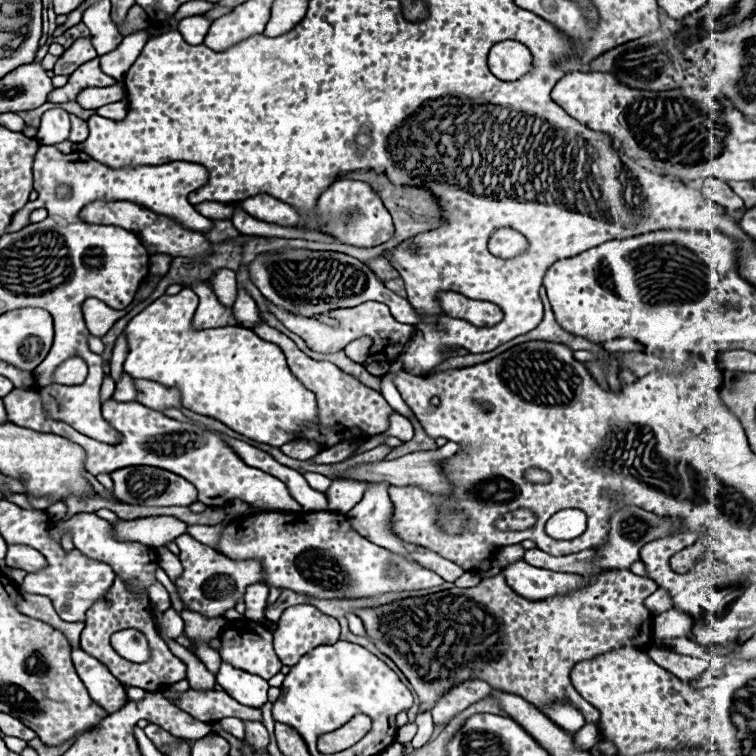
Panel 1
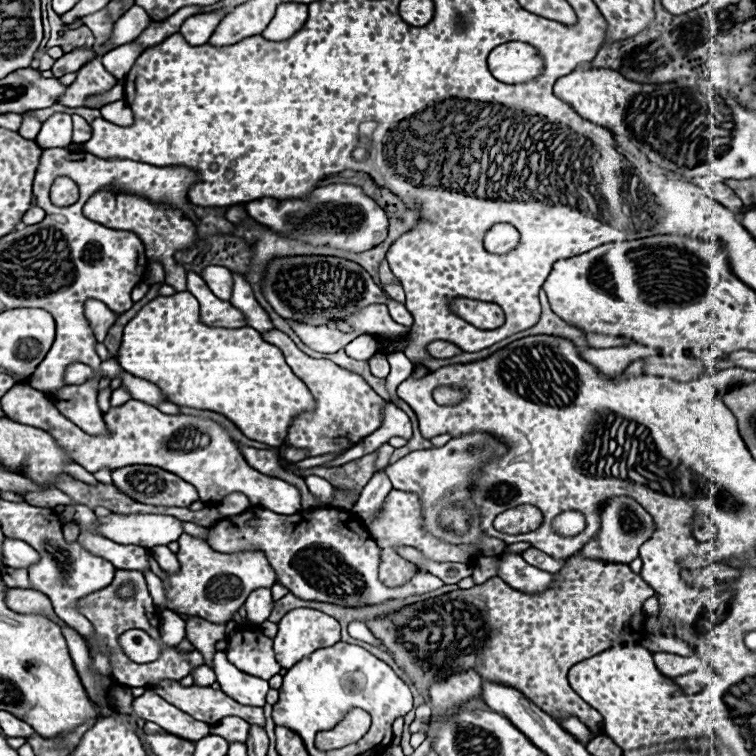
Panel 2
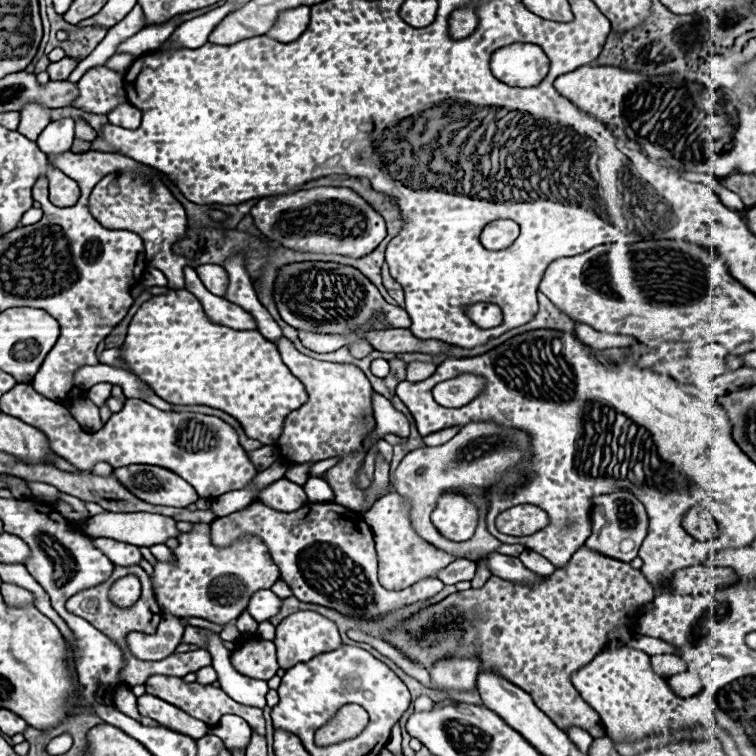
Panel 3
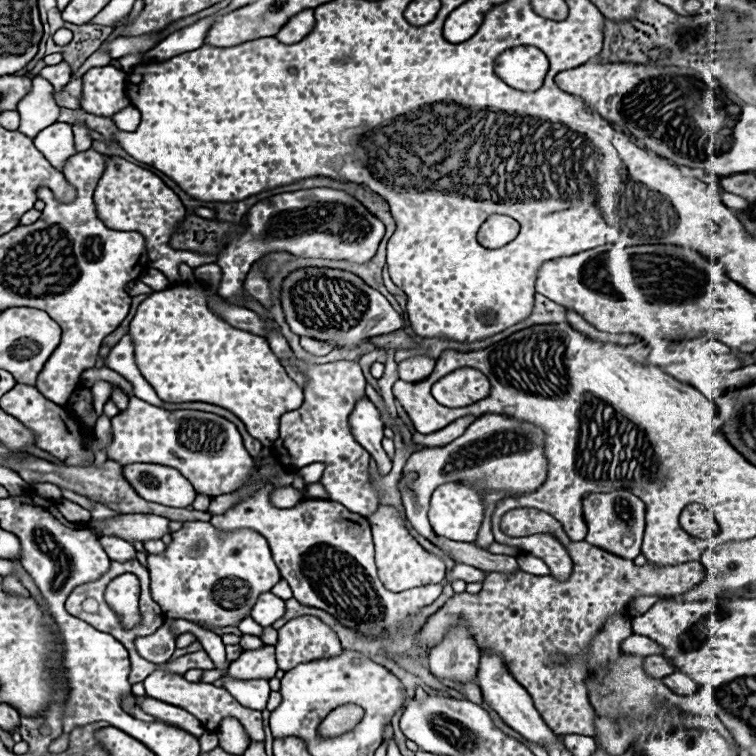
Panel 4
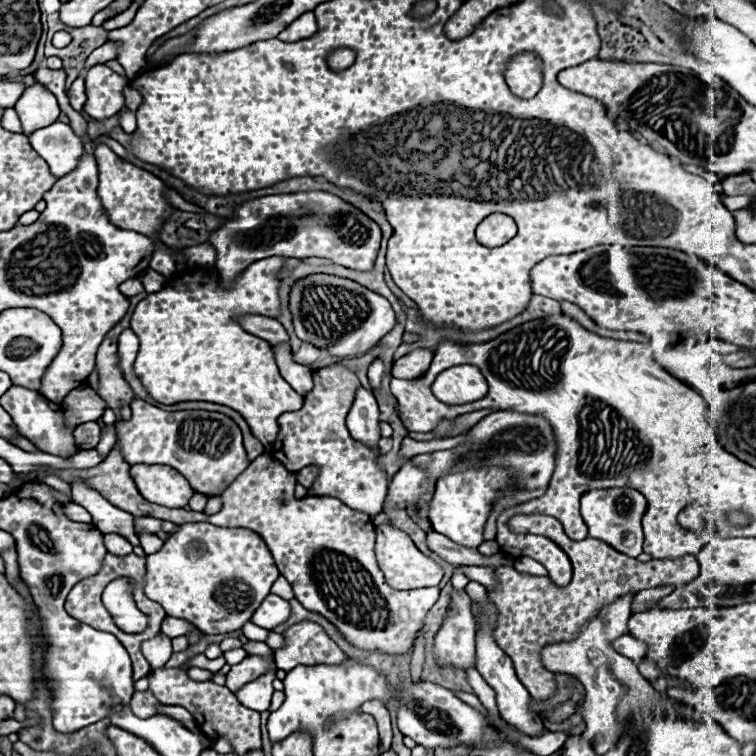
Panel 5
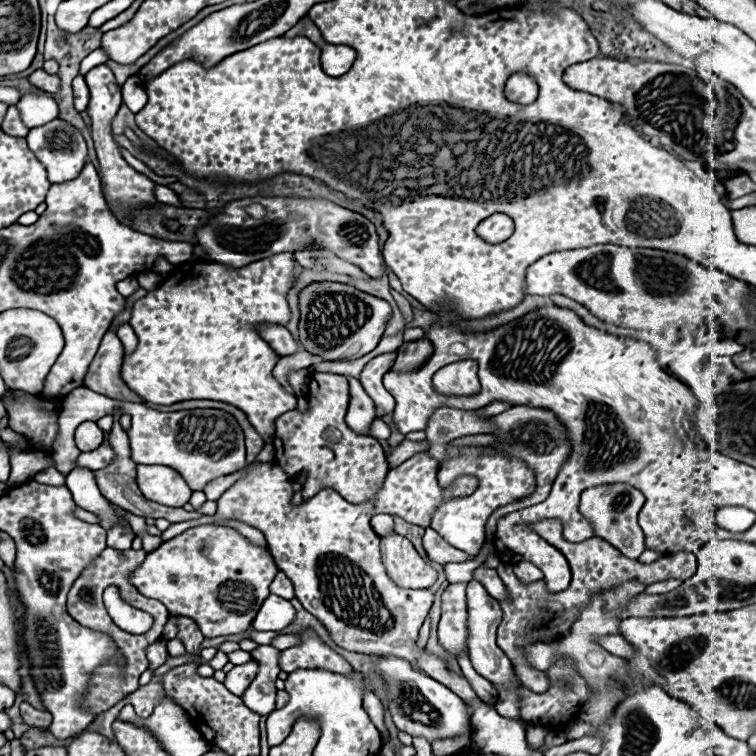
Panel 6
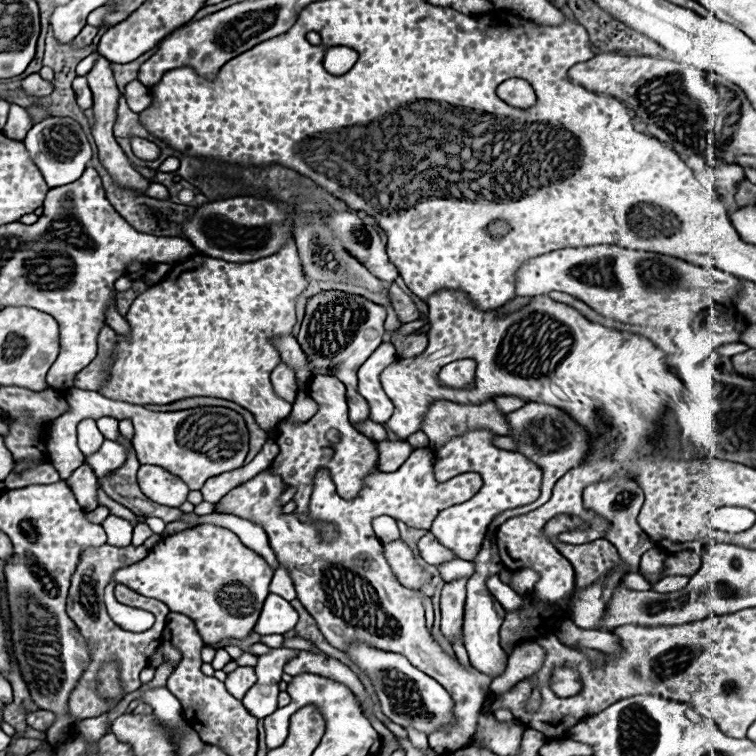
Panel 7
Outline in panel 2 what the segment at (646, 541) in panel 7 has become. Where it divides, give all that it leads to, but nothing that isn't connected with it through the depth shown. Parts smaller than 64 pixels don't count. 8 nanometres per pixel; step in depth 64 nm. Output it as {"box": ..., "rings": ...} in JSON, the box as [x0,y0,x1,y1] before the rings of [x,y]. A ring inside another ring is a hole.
{"box":[580,496,654,564],"rings":[[[612,496],[602,502],[600,510],[600,532],[584,546],[580,552],[588,558],[598,558],[606,562],[618,562],[618,564],[630,564],[634,558],[638,558],[638,548],[650,538],[654,532],[652,516],[630,496]]]}

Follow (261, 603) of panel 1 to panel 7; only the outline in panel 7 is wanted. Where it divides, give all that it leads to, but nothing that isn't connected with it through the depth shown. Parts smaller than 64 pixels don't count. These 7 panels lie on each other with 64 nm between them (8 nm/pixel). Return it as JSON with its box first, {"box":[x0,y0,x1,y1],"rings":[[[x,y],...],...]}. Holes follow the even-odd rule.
{"box":[254,594,298,636],"rings":[[[270,594],[264,602],[262,614],[260,614],[254,630],[262,636],[286,634],[288,630],[292,630],[296,626],[296,622],[298,622],[298,612],[290,606],[290,602],[286,602],[278,594]]]}

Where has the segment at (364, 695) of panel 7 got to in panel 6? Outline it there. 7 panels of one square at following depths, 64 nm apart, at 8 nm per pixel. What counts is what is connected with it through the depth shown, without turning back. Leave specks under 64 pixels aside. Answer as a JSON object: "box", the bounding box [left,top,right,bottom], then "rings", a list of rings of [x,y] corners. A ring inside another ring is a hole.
{"box":[280,630,389,741],"rings":[[[304,630],[298,634],[302,638],[300,646],[282,650],[280,654],[280,666],[284,672],[294,672],[298,668],[308,668],[308,670],[328,670],[328,672],[336,672],[336,674],[344,674],[350,676],[352,668],[350,664],[336,654],[334,650],[330,650],[312,630]],[[366,691],[366,694],[363,699],[363,708],[366,713],[369,715],[372,723],[376,726],[376,728],[380,731],[383,740],[385,741],[389,732],[387,731],[385,722],[384,722],[384,714],[386,712],[382,702],[379,698],[373,693]]]}

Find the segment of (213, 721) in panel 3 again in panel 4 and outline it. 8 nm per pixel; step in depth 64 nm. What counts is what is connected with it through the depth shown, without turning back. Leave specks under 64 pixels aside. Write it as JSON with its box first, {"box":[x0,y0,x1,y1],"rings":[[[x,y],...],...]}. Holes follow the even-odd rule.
{"box":[144,670,264,744],"rings":[[[154,670],[154,674],[150,674],[146,680],[144,680],[144,686],[146,686],[146,694],[160,700],[160,702],[166,702],[166,704],[174,704],[174,706],[180,706],[184,710],[188,710],[192,716],[196,716],[200,720],[200,724],[208,730],[208,732],[216,732],[220,722],[224,718],[236,718],[246,734],[248,734],[248,740],[250,744],[252,742],[262,742],[264,740],[264,730],[262,730],[262,712],[258,710],[250,710],[250,708],[244,708],[240,706],[232,694],[224,688],[218,688],[214,684],[208,684],[208,682],[188,682],[182,674],[174,674],[174,672],[166,672],[166,670]]]}

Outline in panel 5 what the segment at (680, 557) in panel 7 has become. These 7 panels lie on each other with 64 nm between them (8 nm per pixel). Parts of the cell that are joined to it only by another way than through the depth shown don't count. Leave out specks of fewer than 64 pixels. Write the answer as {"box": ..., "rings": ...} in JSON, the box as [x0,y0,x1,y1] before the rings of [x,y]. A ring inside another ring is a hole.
{"box":[488,516,698,698],"rings":[[[514,516],[508,526],[518,534],[538,534],[556,542],[570,558],[574,574],[568,586],[554,586],[548,576],[536,577],[516,572],[512,566],[502,566],[496,570],[498,590],[488,592],[490,600],[498,608],[498,626],[494,630],[496,644],[512,658],[516,676],[530,692],[532,698],[550,698],[556,690],[554,672],[542,668],[538,650],[546,644],[558,644],[570,640],[578,634],[580,626],[590,620],[598,608],[610,604],[614,598],[626,592],[640,592],[644,588],[674,584],[682,586],[690,578],[698,576],[698,560],[693,555],[682,556],[676,560],[650,560],[638,562],[622,552],[616,552],[602,540],[586,538],[574,542],[566,538],[562,524],[550,516]]]}

